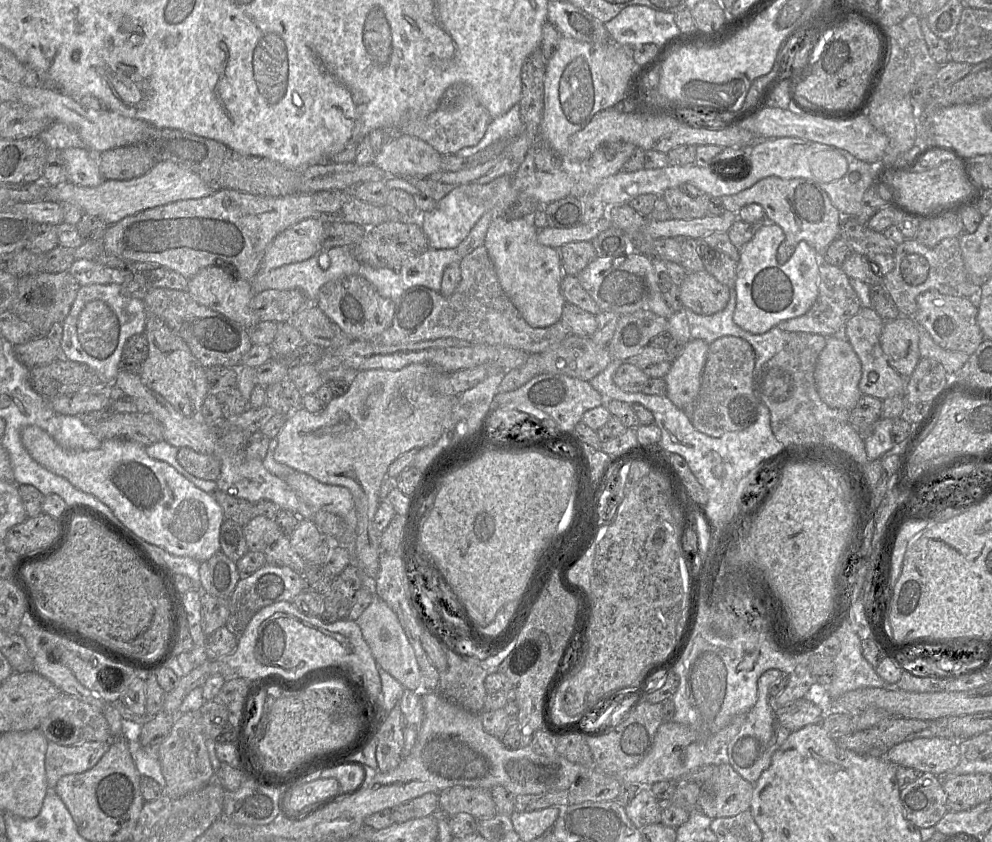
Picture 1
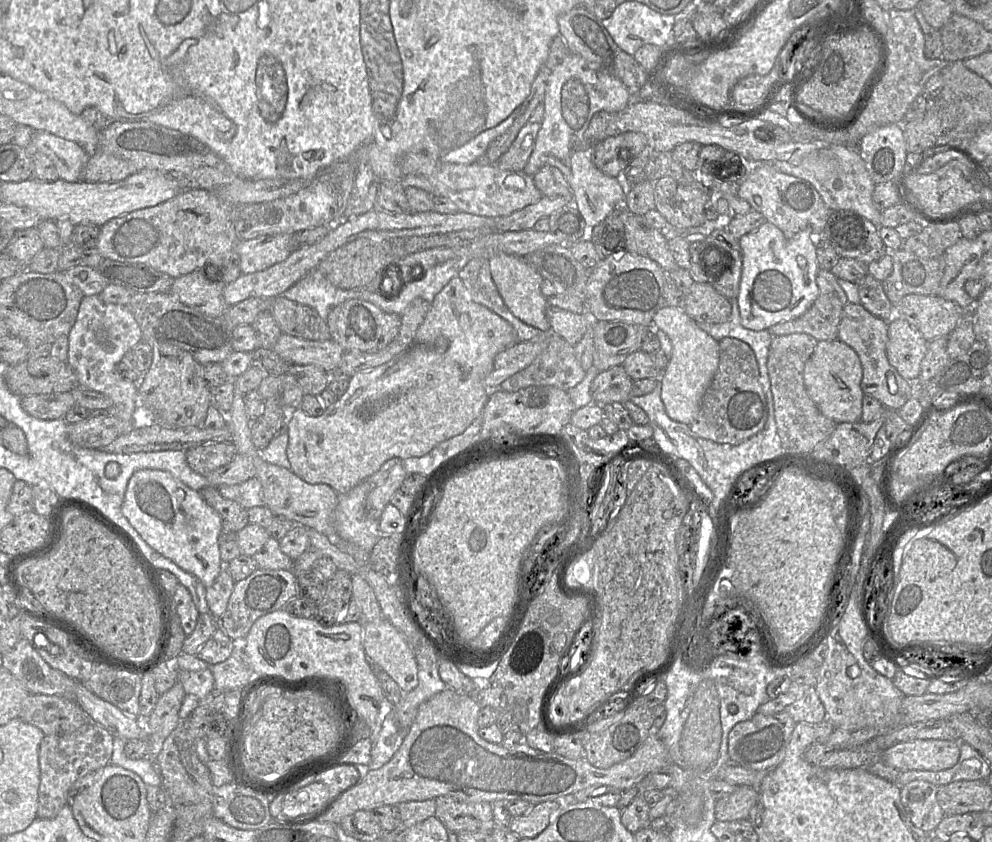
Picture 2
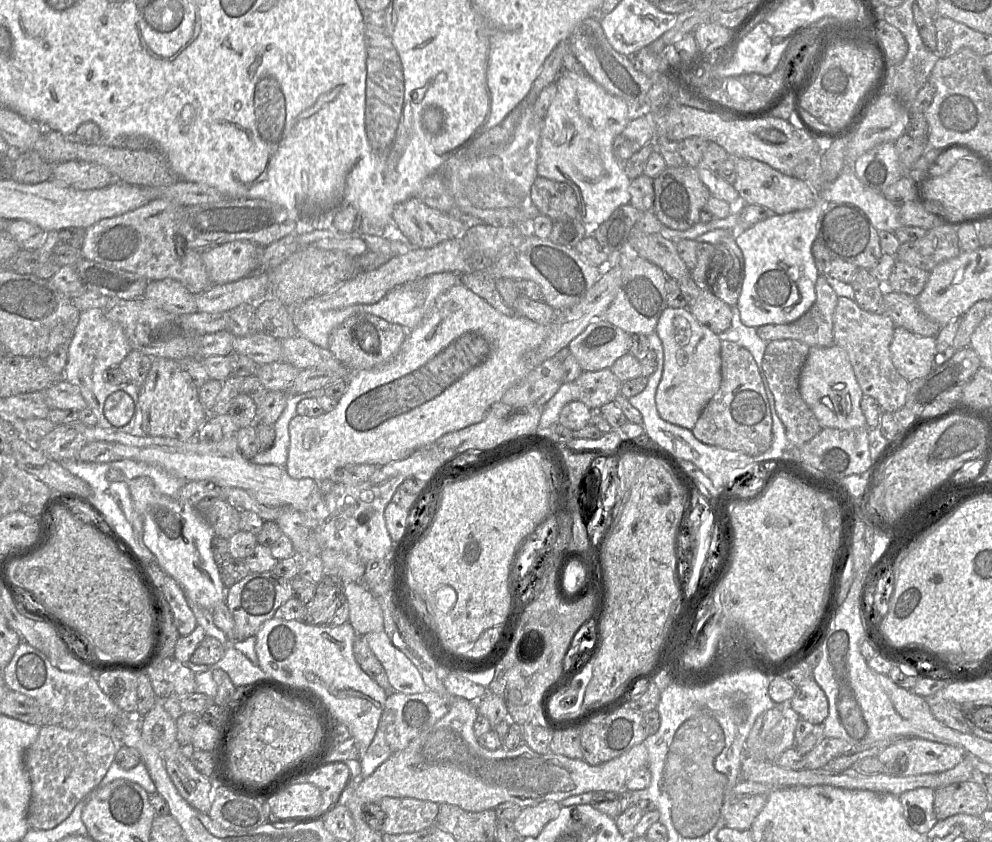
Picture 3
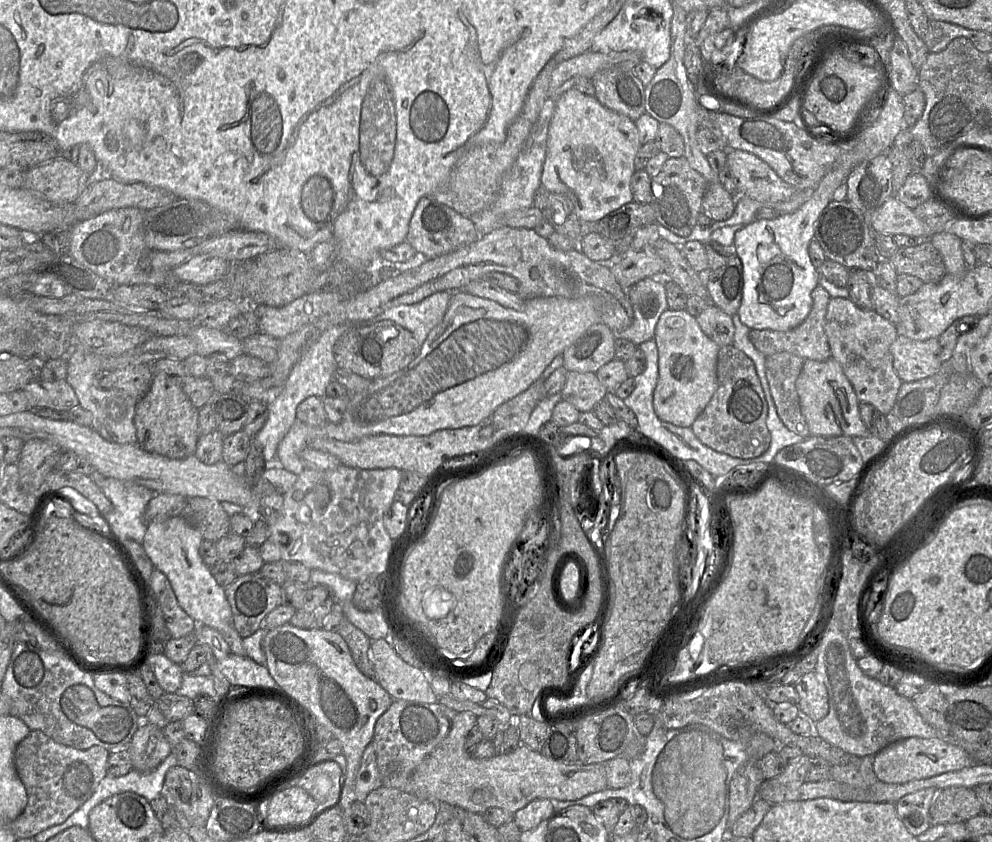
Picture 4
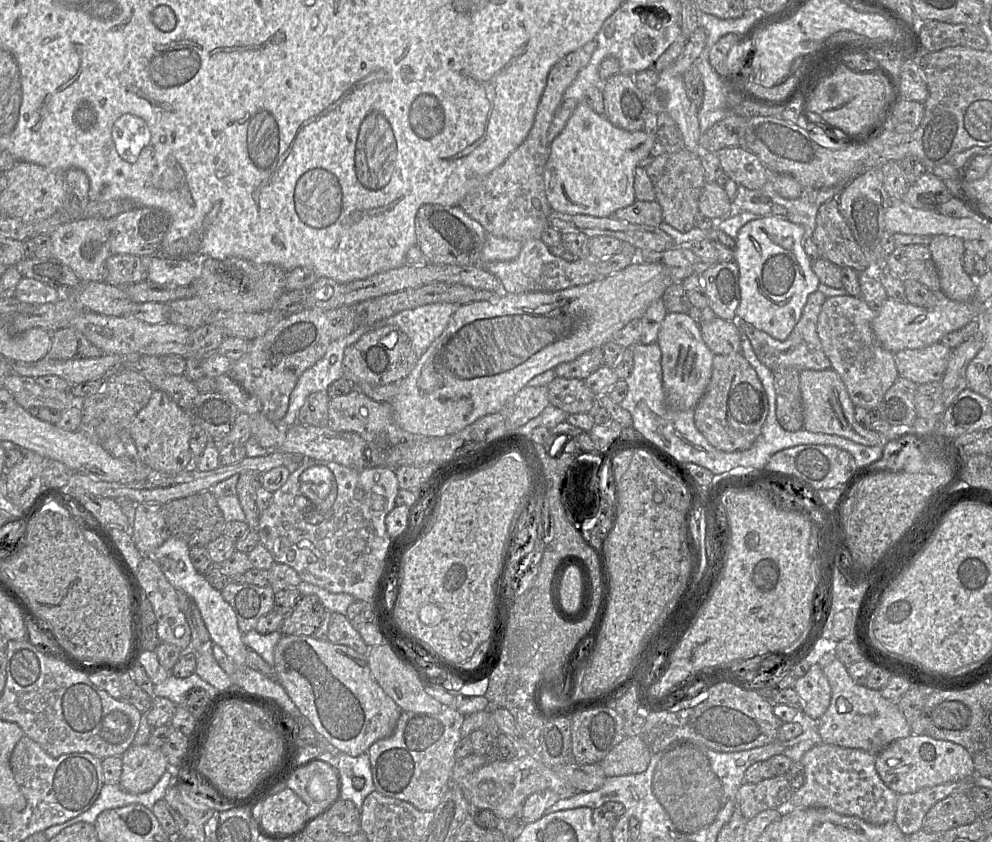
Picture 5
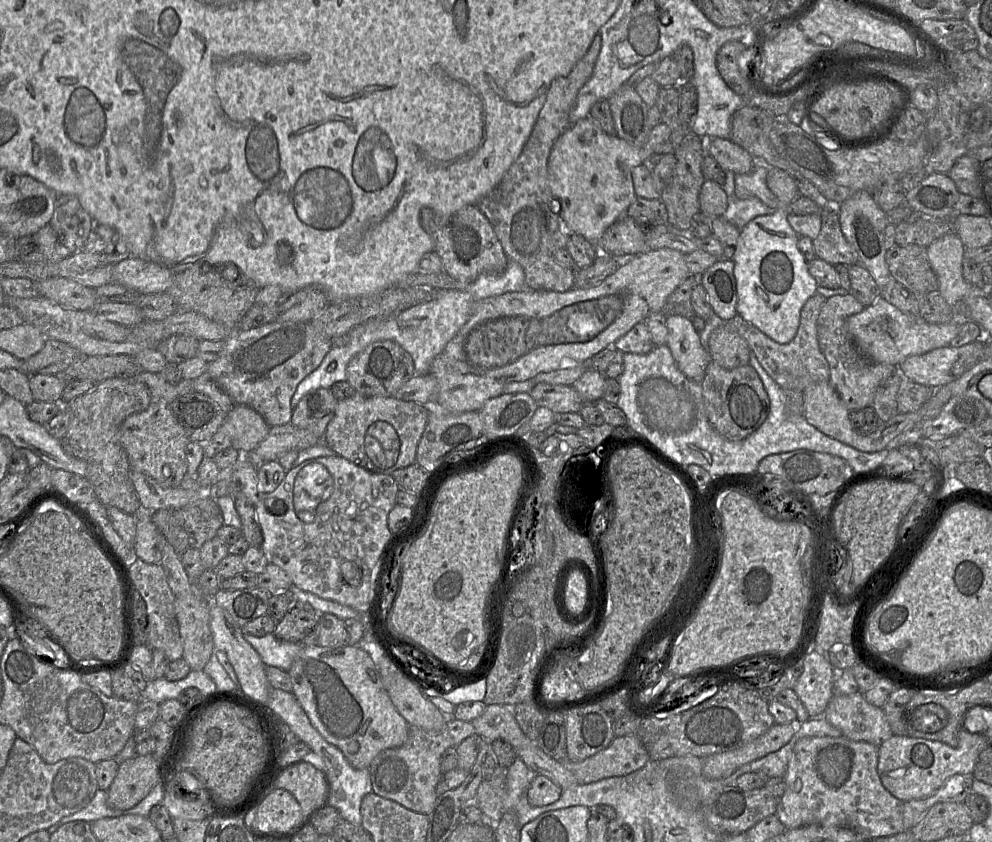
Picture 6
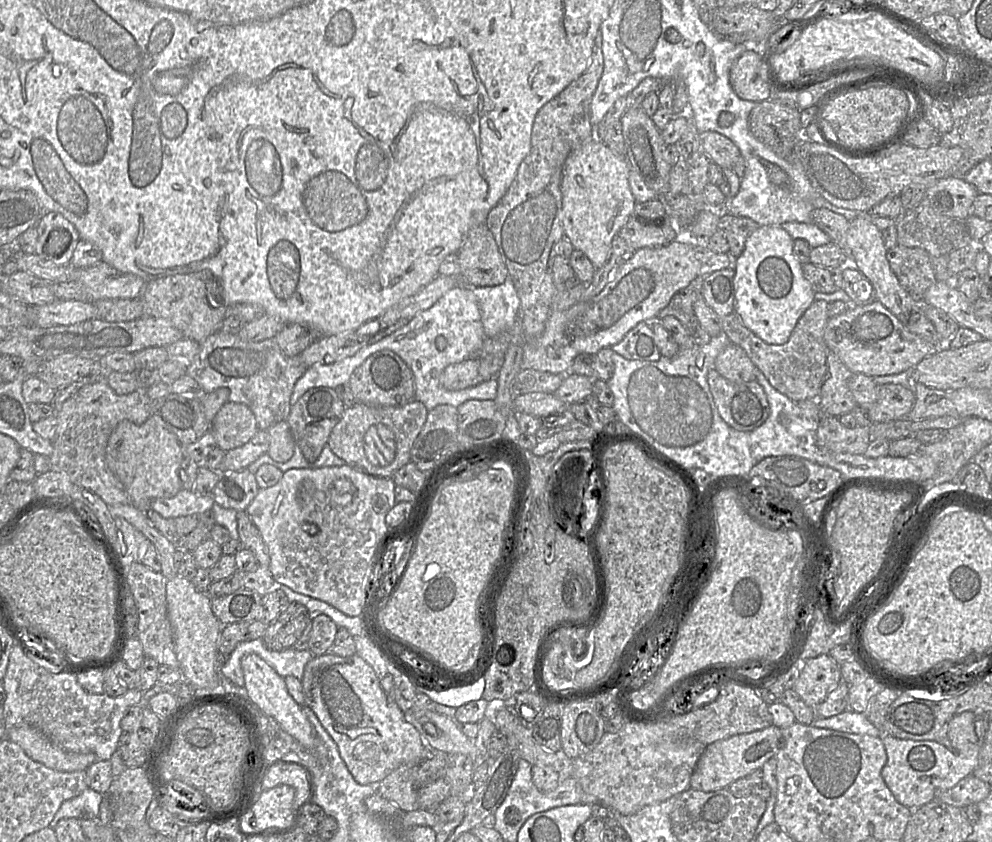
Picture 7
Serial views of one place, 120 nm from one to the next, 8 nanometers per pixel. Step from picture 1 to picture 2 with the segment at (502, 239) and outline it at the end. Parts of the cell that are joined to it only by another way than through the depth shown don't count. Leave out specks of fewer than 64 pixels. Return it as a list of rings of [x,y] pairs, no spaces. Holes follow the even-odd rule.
[[[498,253],[489,259],[492,279],[509,310],[525,324],[550,332],[546,316],[548,303],[541,292],[544,278],[526,261],[524,257]]]

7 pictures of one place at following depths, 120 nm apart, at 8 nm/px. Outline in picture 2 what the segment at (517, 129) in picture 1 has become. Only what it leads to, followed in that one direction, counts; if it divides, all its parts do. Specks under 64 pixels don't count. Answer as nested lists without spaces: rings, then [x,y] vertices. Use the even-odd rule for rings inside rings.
[[[518,106],[498,125],[482,131],[461,147],[446,152],[441,156],[440,161],[453,164],[472,164],[477,162],[477,160],[485,154],[489,144],[505,133],[520,113],[521,108]]]

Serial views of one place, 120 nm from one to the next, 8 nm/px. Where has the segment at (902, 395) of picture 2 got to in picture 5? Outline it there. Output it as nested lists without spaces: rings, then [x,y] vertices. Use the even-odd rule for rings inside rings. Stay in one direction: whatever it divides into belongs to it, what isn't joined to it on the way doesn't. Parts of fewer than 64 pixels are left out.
[[[847,294],[826,298],[817,321],[817,333],[831,368],[841,377],[853,404],[868,410],[878,407],[898,378],[894,353],[882,347],[873,332],[875,316],[861,297]]]

